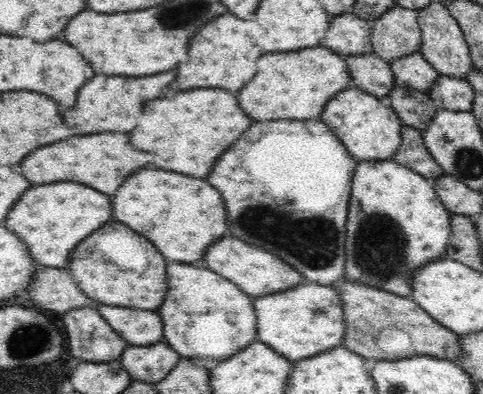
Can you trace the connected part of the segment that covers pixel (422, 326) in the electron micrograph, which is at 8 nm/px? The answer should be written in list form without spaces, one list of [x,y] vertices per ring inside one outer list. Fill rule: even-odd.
[[[346,277],[338,279],[332,286],[342,301],[348,326],[343,345],[369,362],[398,361],[428,354],[454,363],[461,358],[459,334],[432,319],[411,297],[402,297]]]

